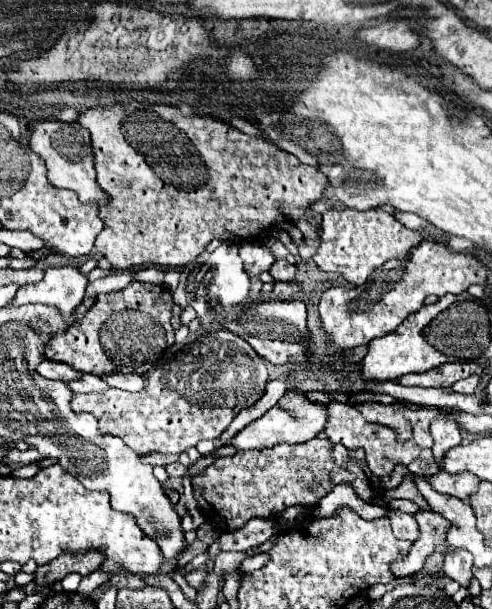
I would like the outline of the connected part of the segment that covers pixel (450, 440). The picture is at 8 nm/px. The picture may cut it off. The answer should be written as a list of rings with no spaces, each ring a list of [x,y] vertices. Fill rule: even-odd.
[[[435,418],[431,422],[431,428],[429,428],[431,436],[433,436],[433,456],[435,456],[435,462],[441,464],[441,458],[447,450],[451,450],[453,446],[461,444],[461,434],[459,434],[459,428],[455,426],[453,420],[447,420],[447,418]]]

